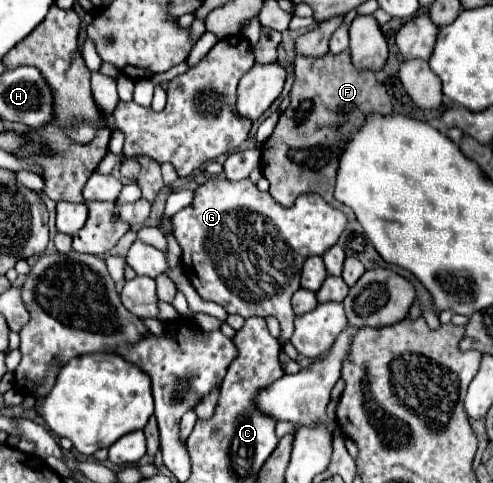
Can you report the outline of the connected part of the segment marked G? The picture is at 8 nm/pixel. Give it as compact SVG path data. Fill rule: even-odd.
M213 178L195 190L191 206L173 216L175 238L183 250L181 266L193 288L203 300L221 304L229 314L249 316L275 316L281 324L279 344L289 342L293 334L293 308L291 296L299 290L299 274L305 258L323 256L343 234L347 218L341 210L329 206L317 194L303 194L291 208L283 208L273 200L269 192L261 192L251 180L231 182L225 178Z

